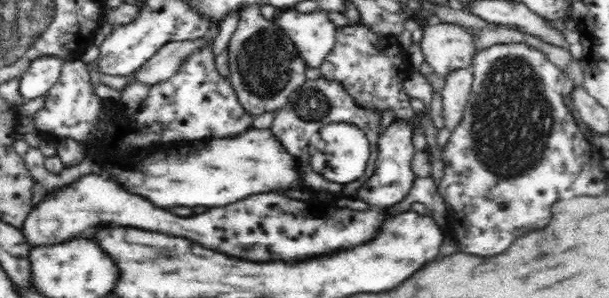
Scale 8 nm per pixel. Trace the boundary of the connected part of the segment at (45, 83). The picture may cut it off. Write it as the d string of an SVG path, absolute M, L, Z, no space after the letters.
M39 58L18 80L20 98L25 102L43 98L59 80L62 64L56 58Z

